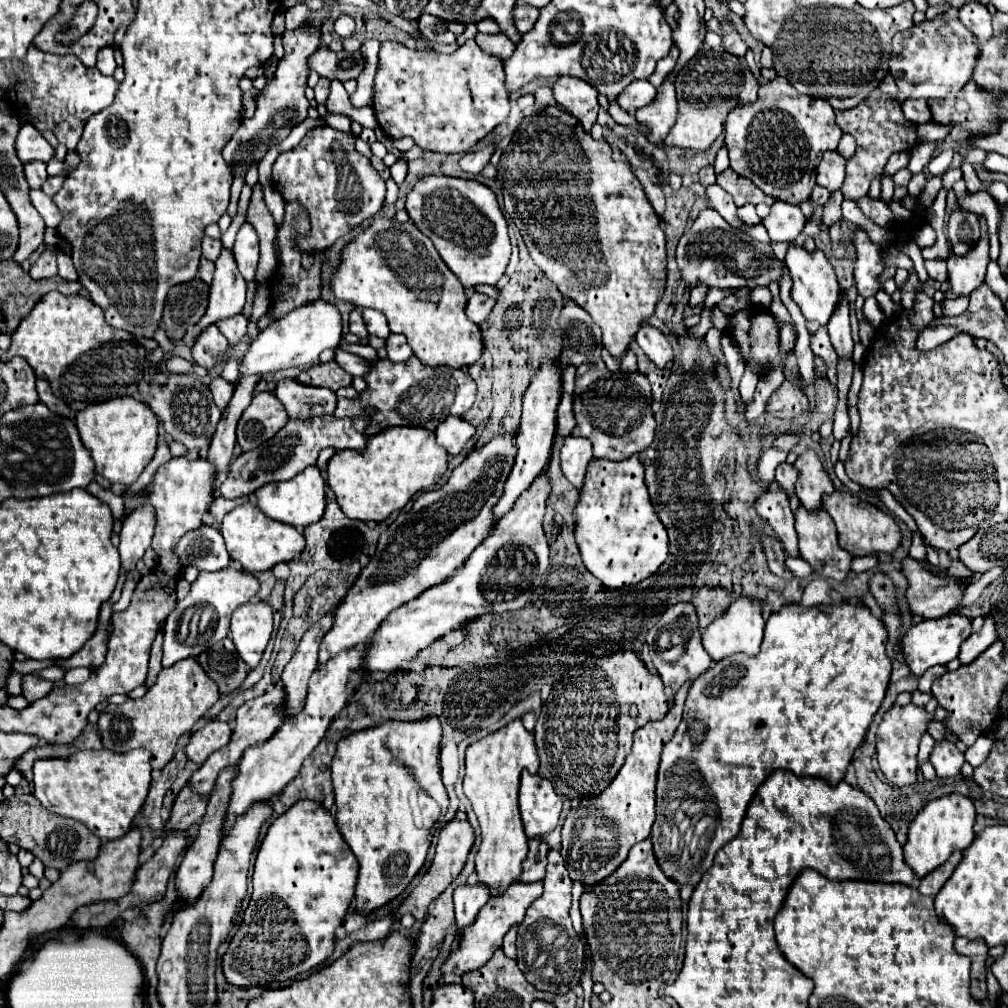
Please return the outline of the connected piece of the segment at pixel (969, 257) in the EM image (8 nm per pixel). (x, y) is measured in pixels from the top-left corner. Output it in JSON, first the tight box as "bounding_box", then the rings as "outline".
{"bounding_box":[947,215,989,295],"outline":[[[979,215],[979,225],[981,225],[981,237],[975,243],[975,247],[963,255],[951,255],[947,259],[949,267],[949,281],[951,289],[957,295],[969,295],[979,283],[985,279],[985,269],[989,265],[989,233],[987,233],[987,219],[985,215]]]}

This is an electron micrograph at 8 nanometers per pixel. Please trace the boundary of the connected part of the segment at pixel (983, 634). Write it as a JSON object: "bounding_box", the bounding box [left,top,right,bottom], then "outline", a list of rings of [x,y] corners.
{"bounding_box":[959,617,995,665],"outline":[[[991,617],[985,619],[985,625],[979,633],[973,633],[971,637],[967,637],[961,645],[961,653],[959,653],[959,661],[961,665],[969,665],[973,659],[977,659],[991,643],[995,643],[995,623]]]}

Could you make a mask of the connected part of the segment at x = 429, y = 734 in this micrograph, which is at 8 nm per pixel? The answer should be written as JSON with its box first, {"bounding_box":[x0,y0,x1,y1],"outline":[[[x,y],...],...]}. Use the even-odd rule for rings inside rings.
{"bounding_box":[331,715,449,913],"outline":[[[427,715],[417,721],[383,721],[375,727],[355,731],[337,743],[337,753],[331,765],[335,819],[343,839],[359,859],[361,869],[355,893],[359,913],[369,913],[397,897],[425,863],[431,829],[449,807],[447,795],[431,795],[431,787],[445,787],[439,769],[439,743],[441,723],[435,715]],[[431,805],[441,809],[439,815],[431,815]]]}

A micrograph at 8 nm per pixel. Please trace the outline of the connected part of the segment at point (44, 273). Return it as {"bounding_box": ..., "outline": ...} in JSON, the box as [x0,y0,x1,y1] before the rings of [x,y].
{"bounding_box":[31,251,57,279],"outline":[[[43,251],[41,257],[37,259],[37,263],[31,265],[31,279],[47,279],[47,277],[53,277],[57,273],[57,261],[55,261],[55,255],[49,253],[49,251]]]}

